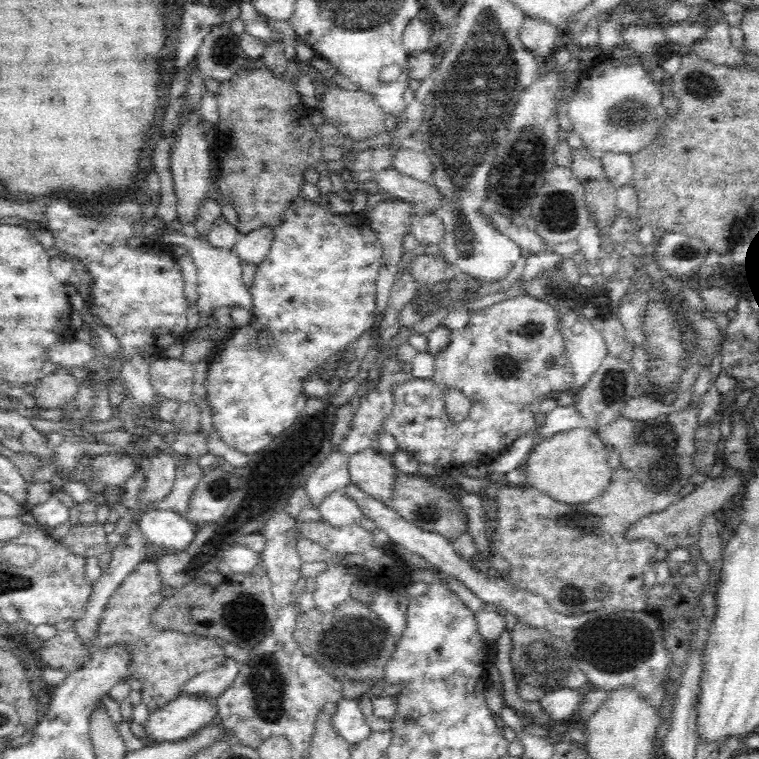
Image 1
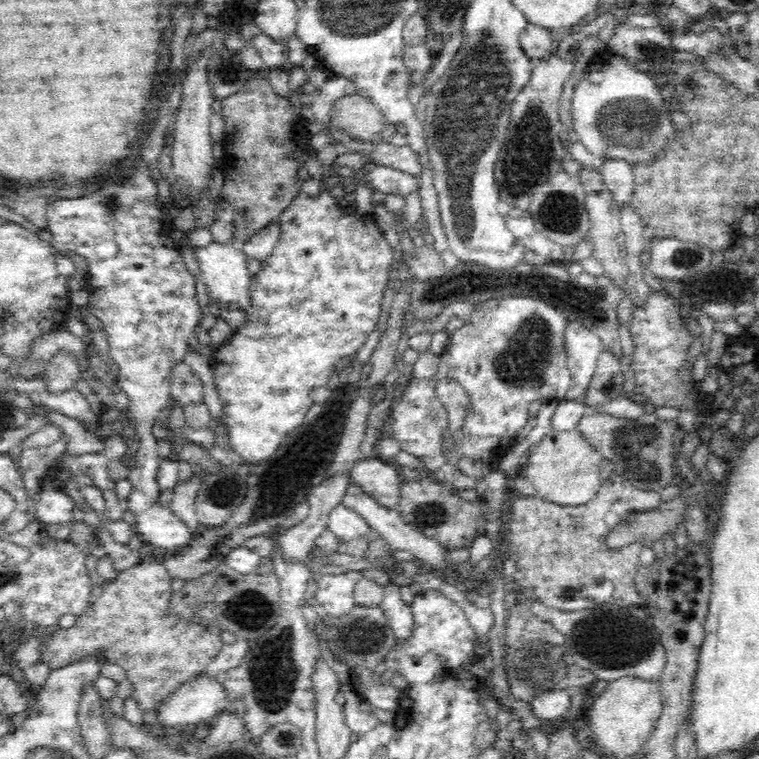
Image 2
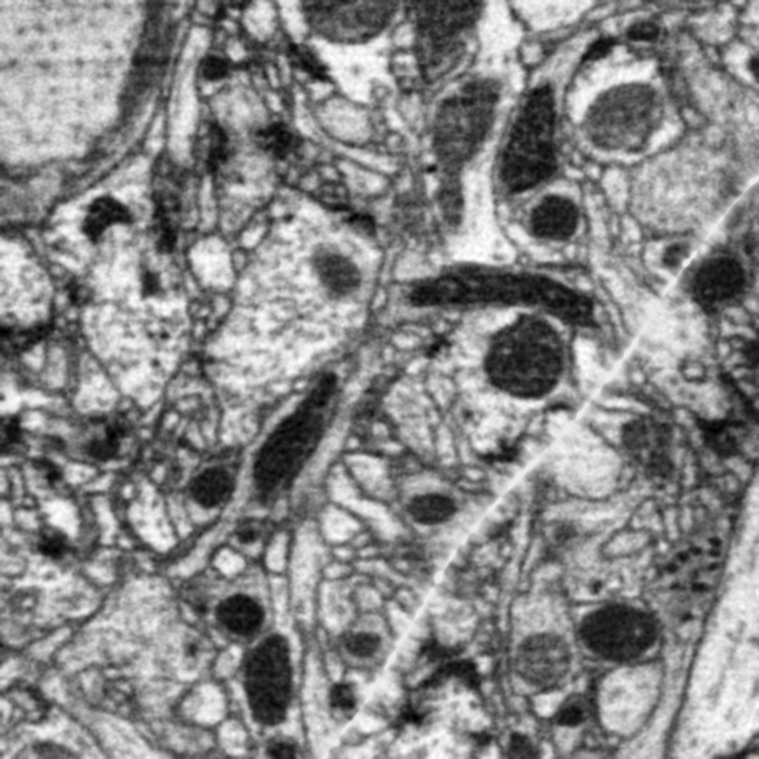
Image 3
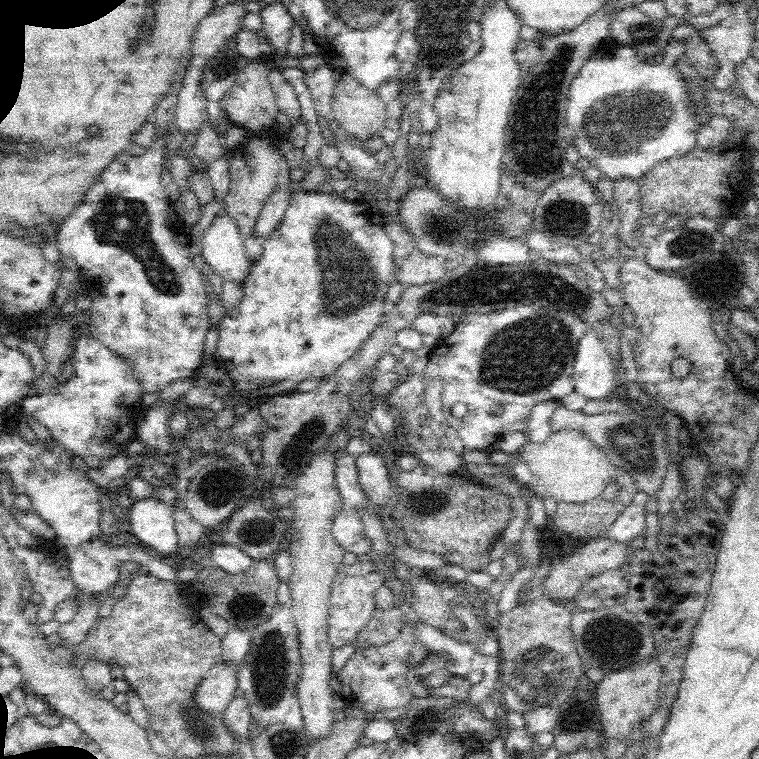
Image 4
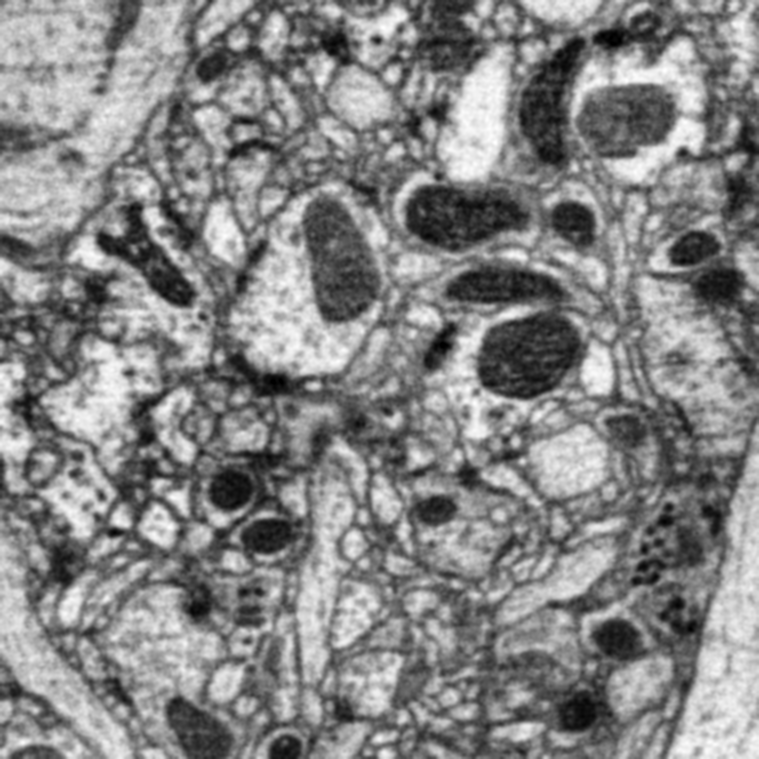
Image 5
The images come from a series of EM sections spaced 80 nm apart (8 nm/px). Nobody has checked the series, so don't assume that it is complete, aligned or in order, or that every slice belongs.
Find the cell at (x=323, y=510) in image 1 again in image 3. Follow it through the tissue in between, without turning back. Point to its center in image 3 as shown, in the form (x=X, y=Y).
(x=338, y=526)

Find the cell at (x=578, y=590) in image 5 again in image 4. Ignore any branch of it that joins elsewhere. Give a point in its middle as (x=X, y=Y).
(x=566, y=575)

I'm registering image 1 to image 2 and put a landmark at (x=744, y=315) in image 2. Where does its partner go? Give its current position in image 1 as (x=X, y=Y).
(x=749, y=310)

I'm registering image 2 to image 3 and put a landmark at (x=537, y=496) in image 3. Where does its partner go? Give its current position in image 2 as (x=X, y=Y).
(x=518, y=504)

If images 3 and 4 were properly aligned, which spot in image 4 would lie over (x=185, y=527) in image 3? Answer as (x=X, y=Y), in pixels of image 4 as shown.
(x=190, y=525)

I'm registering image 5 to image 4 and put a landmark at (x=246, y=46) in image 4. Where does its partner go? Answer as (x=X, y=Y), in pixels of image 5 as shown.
(x=239, y=42)

